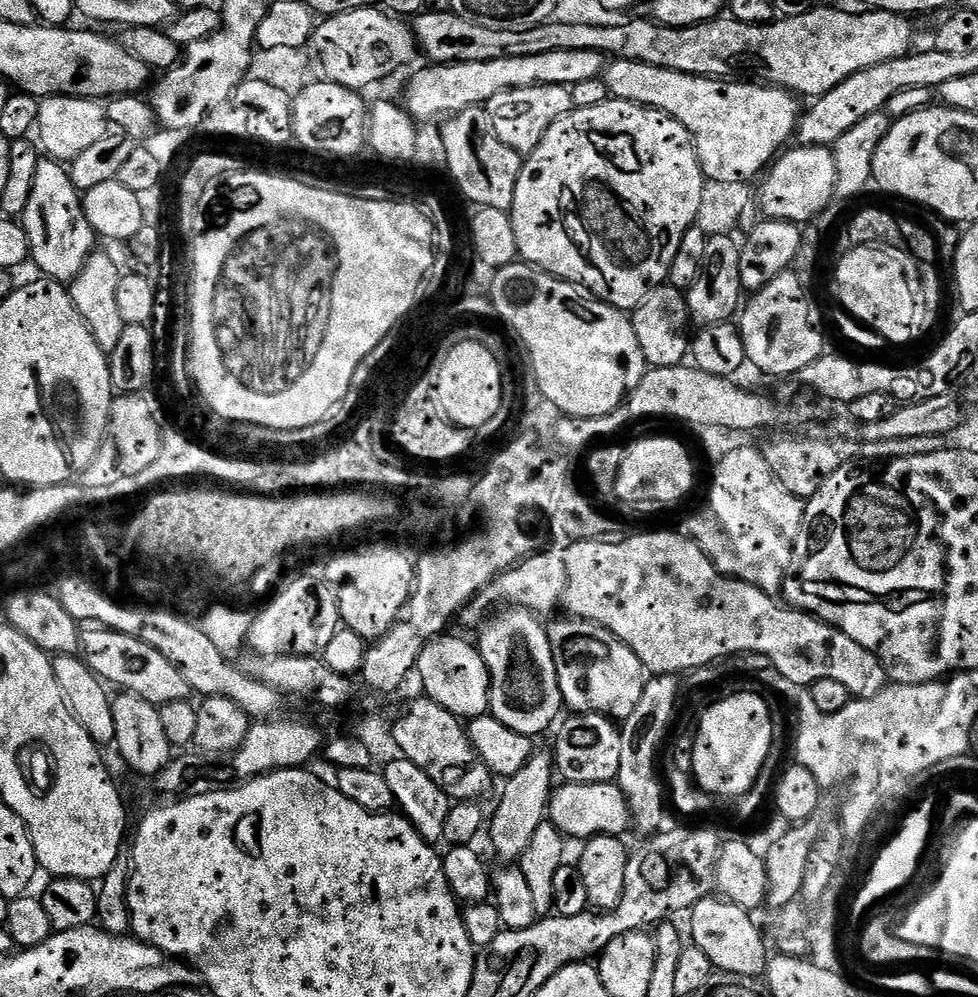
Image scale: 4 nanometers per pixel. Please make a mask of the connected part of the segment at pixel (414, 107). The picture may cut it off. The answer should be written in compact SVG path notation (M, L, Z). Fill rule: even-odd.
M550 50L546 54L530 54L529 56L523 56L522 58L498 58L497 60L483 60L482 62L462 62L461 64L432 64L427 67L428 68L422 69L408 84L408 101L406 101L406 107L413 120L417 122L436 119L439 121L441 118L453 116L456 112L461 112L467 108L487 105L488 100L494 98L494 94L498 94L502 90L510 90L511 88L529 88L535 84L538 86L562 86L563 88L568 88L578 82L590 82L590 78L600 76L601 73L605 71L606 56L605 53L595 52L594 50Z

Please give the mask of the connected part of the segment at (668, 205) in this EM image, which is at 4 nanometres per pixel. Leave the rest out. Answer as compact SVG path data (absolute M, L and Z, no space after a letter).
M609 98L598 106L589 108L573 108L538 142L538 146L524 160L522 170L518 174L518 186L512 203L512 225L516 239L516 251L519 259L525 264L532 264L541 272L548 272L560 280L568 280L571 284L578 284L585 293L606 304L612 304L621 310L634 310L647 298L655 288L661 287L667 281L668 271L674 262L674 254L678 254L678 246L686 234L699 221L702 210L702 194L704 193L704 172L700 169L700 159L696 153L696 143L692 135L673 116L667 116L657 108L647 108L634 102L626 102Z

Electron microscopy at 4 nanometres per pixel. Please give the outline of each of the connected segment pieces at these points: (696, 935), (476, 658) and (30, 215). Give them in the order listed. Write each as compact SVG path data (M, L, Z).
M709 898L700 900L692 909L692 940L695 947L710 958L713 969L722 972L733 972L739 976L760 978L768 971L770 951L764 945L764 936L756 929L751 920L749 909L738 904L732 904L723 898Z
M441 635L422 650L416 663L416 672L424 683L427 699L441 704L455 716L475 718L489 711L490 686L492 679L479 647L475 643L467 644L456 636Z
M42 158L38 162L34 190L30 190L30 202L26 202L22 223L30 242L31 263L36 263L49 280L75 280L89 256L97 251L98 237L84 213L82 194L74 186L71 171L61 161Z

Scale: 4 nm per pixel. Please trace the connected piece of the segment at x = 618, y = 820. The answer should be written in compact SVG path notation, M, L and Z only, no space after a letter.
M561 783L553 791L548 802L550 822L565 838L572 836L579 842L587 842L593 836L623 837L624 831L634 824L634 817L628 809L626 798L622 794L619 783L610 784L570 784Z

